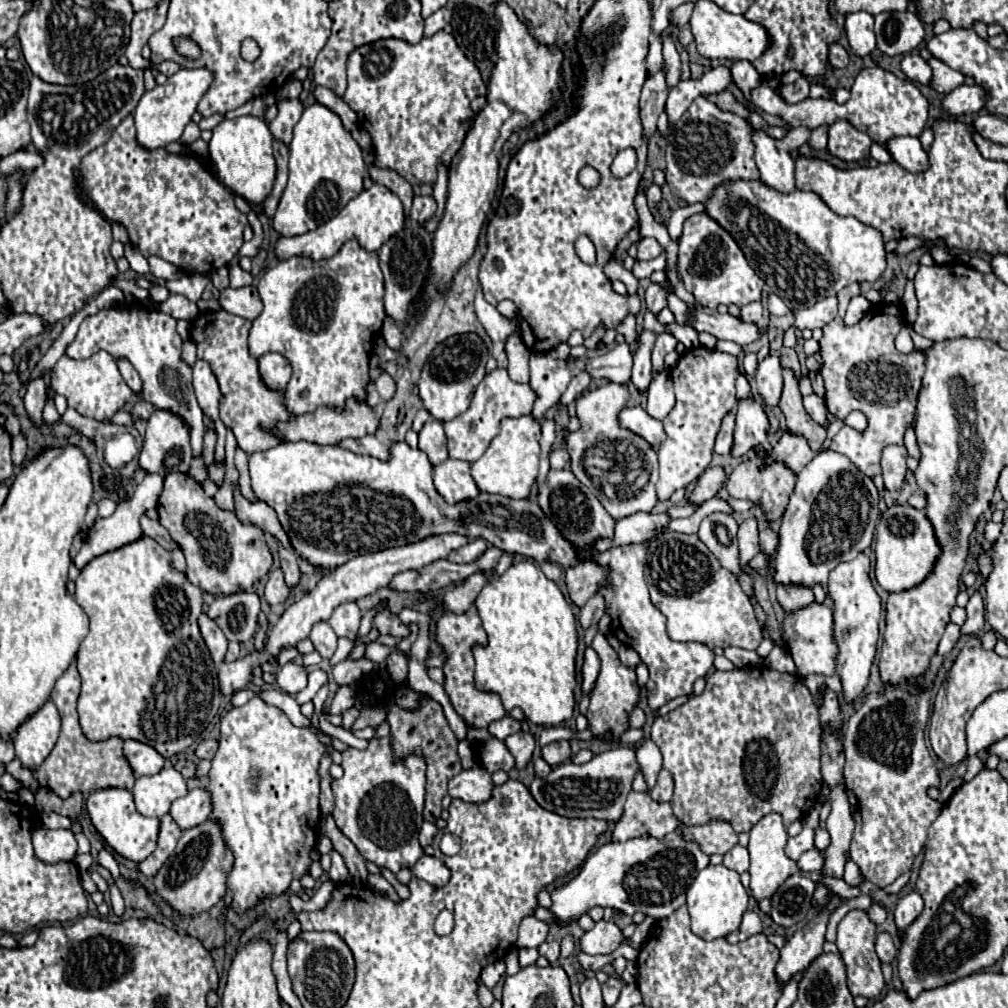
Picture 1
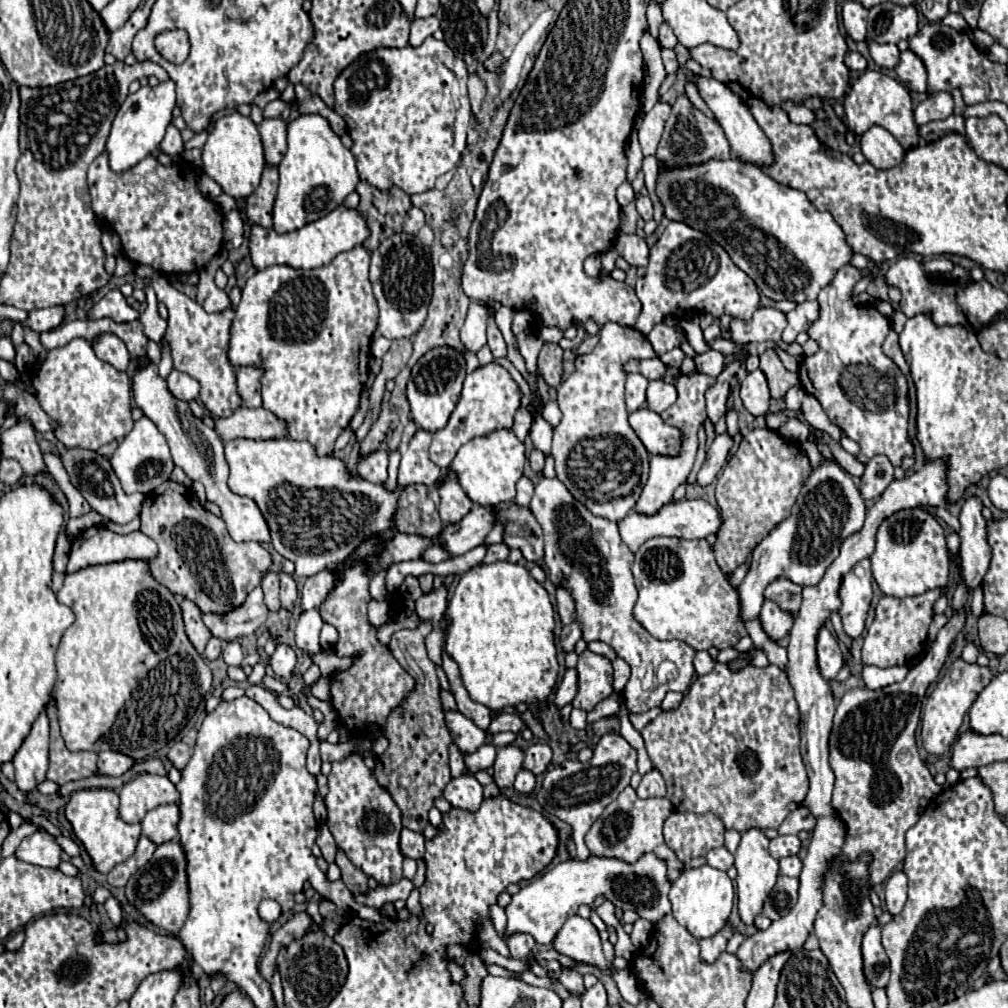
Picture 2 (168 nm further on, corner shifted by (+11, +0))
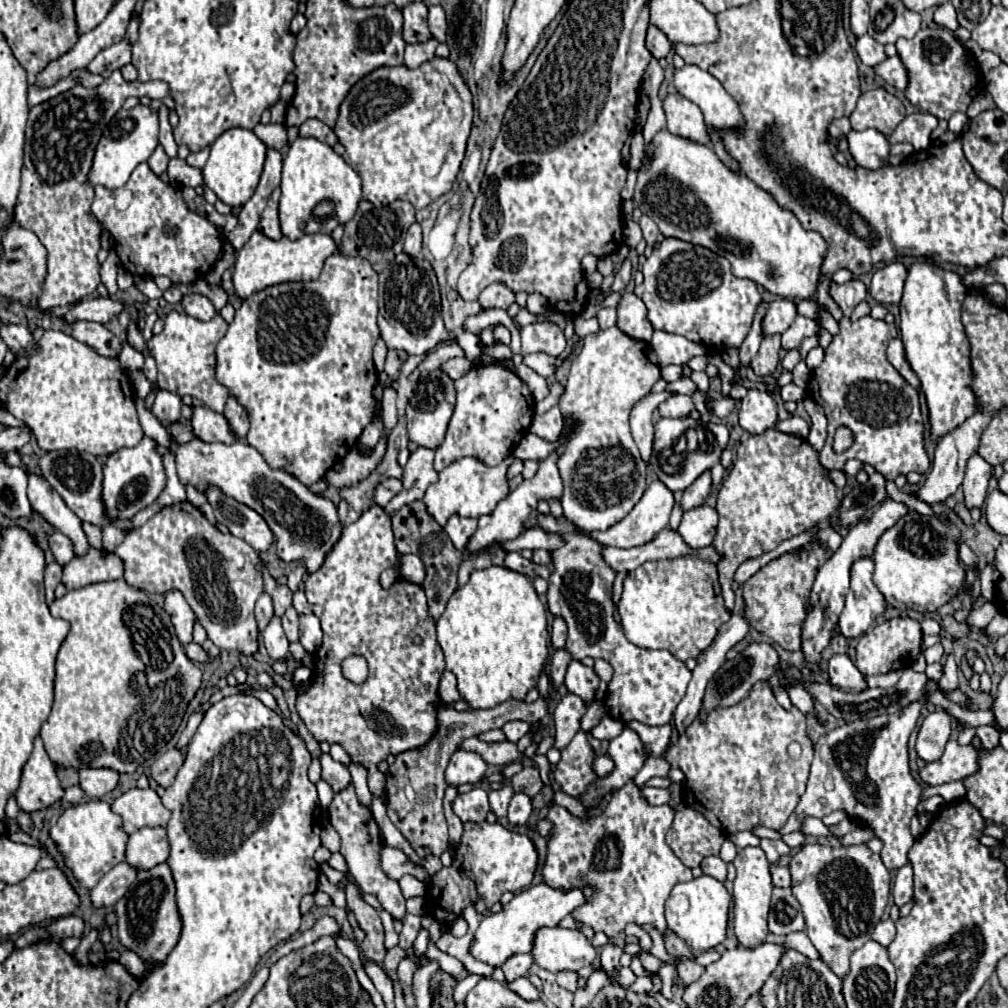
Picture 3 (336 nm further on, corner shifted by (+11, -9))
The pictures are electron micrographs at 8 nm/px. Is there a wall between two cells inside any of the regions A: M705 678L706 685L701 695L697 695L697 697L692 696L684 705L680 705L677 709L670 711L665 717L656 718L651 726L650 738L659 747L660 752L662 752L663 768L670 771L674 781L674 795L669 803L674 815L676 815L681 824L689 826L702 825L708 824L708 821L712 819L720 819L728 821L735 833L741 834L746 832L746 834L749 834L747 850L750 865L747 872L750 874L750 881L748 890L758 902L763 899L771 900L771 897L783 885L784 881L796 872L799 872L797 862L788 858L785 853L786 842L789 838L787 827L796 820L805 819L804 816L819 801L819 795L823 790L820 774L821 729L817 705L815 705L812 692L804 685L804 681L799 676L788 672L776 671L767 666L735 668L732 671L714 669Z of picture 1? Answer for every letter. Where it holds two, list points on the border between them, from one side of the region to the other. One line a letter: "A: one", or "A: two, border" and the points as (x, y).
A: two, border (786, 828), (776, 812), (769, 812), (749, 833)

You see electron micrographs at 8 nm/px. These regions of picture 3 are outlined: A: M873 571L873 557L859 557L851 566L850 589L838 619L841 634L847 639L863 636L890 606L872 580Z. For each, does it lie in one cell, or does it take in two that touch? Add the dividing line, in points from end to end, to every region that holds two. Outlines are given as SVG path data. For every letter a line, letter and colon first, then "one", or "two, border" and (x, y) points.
A: one

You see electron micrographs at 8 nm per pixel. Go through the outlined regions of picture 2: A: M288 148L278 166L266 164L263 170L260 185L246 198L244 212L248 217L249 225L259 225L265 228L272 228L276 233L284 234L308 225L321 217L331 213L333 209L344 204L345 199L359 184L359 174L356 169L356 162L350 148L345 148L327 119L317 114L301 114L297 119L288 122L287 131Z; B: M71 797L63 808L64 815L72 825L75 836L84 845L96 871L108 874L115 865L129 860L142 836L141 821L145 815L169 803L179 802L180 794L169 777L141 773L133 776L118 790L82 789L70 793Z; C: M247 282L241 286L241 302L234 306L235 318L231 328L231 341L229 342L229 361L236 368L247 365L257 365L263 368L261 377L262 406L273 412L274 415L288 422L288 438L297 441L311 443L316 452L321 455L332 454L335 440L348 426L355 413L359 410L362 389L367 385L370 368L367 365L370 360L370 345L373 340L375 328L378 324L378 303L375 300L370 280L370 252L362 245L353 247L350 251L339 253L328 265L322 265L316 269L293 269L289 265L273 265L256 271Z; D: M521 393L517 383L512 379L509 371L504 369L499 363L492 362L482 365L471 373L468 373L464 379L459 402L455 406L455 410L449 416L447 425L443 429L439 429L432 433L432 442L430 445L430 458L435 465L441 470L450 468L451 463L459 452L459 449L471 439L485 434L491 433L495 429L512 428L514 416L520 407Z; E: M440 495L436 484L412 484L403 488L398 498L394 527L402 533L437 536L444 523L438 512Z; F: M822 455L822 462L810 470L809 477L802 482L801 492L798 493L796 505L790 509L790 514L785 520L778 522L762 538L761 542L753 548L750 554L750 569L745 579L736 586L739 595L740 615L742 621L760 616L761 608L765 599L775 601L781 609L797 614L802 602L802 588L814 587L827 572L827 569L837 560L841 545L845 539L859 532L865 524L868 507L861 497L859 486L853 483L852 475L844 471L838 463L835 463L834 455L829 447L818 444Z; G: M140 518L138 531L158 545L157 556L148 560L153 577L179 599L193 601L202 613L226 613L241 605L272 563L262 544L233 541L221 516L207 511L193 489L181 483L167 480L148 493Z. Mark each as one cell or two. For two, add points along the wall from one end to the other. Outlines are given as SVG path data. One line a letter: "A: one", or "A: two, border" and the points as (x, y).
A: two, border (278, 166), (279, 178), (271, 212), (272, 227)
B: two, border (117, 791), (120, 816), (126, 822), (139, 822)
C: one
D: one
E: one
F: two, border (801, 588), (798, 584), (784, 577), (777, 578), (766, 587), (763, 593), (765, 598)
G: one

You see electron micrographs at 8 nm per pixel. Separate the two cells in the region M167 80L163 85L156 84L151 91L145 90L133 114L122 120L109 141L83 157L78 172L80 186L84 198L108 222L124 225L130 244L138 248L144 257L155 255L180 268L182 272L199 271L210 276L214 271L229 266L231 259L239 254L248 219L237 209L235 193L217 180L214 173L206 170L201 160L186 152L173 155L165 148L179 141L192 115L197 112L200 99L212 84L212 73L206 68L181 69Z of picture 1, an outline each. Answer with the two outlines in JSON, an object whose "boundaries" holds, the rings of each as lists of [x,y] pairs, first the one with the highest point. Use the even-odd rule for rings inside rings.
{"boundaries":[[[[204,68],[181,69],[167,80],[163,85],[156,84],[151,91],[145,90],[133,111],[136,141],[143,149],[165,148],[170,143],[179,141],[213,78],[212,73]]],[[[132,114],[114,129],[109,141],[83,157],[78,176],[84,198],[108,222],[124,225],[130,244],[138,248],[146,258],[155,255],[180,268],[182,272],[199,271],[210,276],[214,271],[229,266],[244,243],[243,231],[248,219],[237,209],[234,203],[235,193],[217,180],[214,173],[206,170],[201,160],[189,153],[173,155],[166,148],[149,150],[140,147],[135,137]]]]}

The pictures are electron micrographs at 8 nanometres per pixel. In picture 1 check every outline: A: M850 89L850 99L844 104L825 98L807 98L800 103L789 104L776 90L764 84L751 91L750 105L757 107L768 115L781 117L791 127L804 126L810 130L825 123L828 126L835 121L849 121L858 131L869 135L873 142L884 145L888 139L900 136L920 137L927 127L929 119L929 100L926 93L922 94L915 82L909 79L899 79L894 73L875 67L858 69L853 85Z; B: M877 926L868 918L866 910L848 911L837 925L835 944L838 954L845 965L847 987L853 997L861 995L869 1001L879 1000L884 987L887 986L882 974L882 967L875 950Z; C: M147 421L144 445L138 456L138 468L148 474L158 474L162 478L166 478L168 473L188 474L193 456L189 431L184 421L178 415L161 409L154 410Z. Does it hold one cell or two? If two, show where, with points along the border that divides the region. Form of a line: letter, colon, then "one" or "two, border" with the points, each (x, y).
A: one
B: one
C: one

